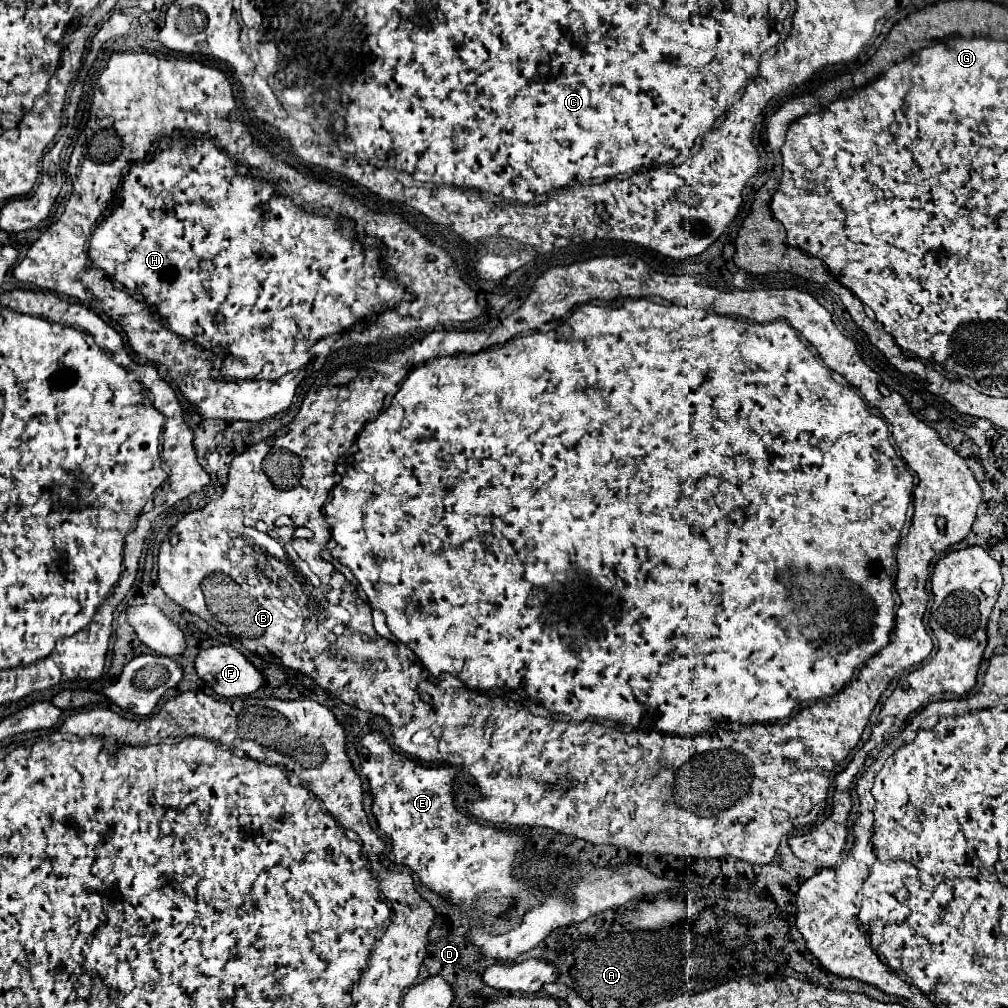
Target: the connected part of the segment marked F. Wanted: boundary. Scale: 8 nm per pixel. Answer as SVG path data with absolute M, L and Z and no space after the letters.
M233 646L201 650L195 668L199 678L211 684L211 688L225 698L253 694L265 682L261 672Z

